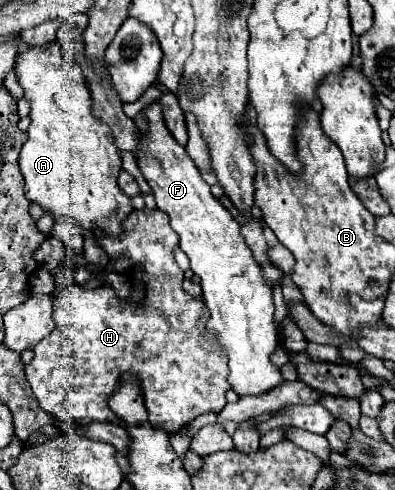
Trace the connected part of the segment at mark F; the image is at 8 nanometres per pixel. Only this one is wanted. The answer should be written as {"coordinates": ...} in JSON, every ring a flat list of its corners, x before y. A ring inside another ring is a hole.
{"coordinates":[[159,103,149,105,145,113,149,119,149,135,141,137,139,153,135,153,137,163,155,195,157,209,169,215,171,227,179,235,179,247,191,261,191,271,201,279,203,299,211,313,205,327,217,331,217,343,229,357,227,379,233,391,239,397,263,395,285,383,281,369,271,363,271,353,279,345,279,327,273,317,273,287,243,241,239,223,219,199,211,195,211,187,203,181,185,147,181,147,165,127]]}

